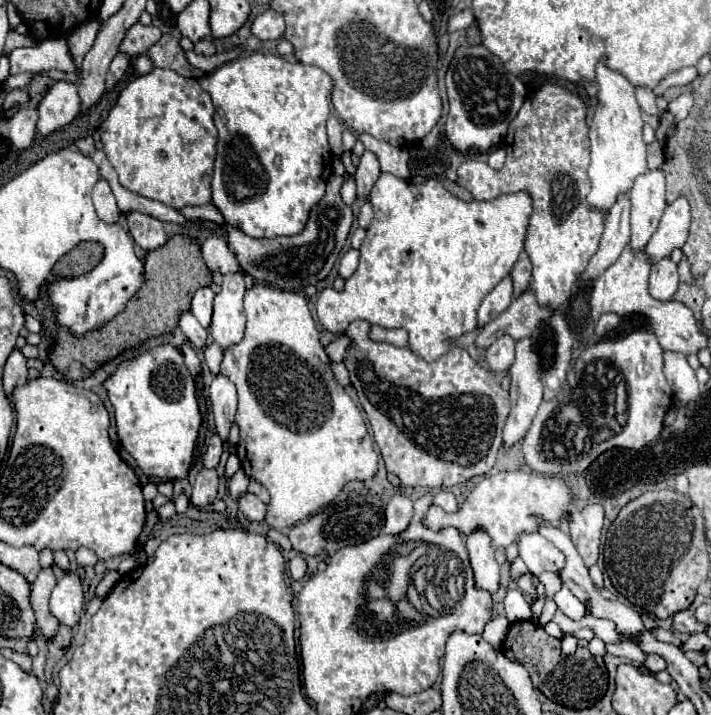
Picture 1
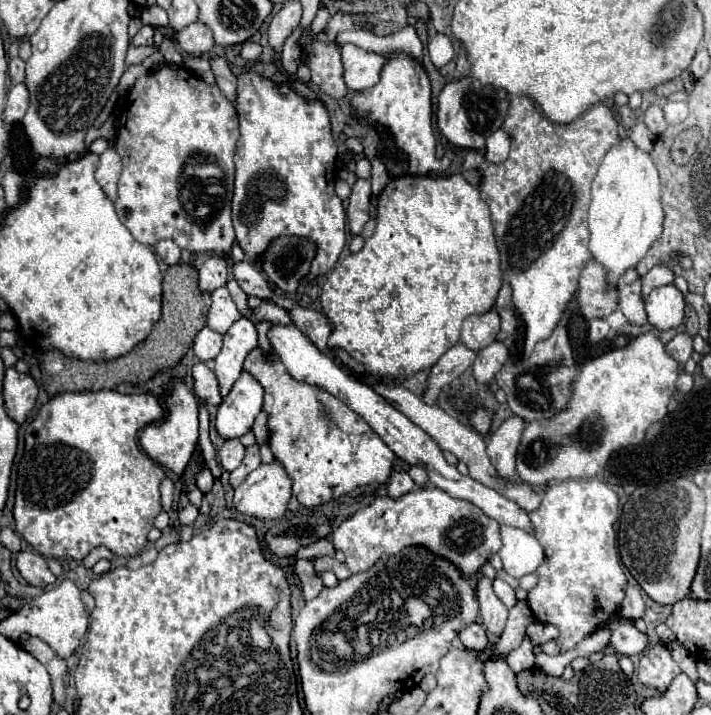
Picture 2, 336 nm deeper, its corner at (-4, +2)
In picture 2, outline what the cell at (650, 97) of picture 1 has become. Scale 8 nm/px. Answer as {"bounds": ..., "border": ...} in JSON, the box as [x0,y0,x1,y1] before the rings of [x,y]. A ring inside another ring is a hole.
{"bounds":[645,104,667,136],"border":[[[651,104],[651,106],[645,110],[645,124],[647,124],[647,128],[649,128],[655,136],[661,136],[661,134],[667,130],[667,120],[665,120],[665,116],[663,116],[661,104]]]}

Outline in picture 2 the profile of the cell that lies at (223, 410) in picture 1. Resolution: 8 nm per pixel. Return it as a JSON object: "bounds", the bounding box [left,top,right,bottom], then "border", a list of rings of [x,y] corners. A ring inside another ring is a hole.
{"bounds":[193,362,221,406],"border":[[[203,362],[193,366],[193,380],[195,380],[195,394],[199,396],[201,402],[205,404],[213,404],[219,406],[221,404],[221,392],[219,392],[219,382],[215,372],[205,366]]]}

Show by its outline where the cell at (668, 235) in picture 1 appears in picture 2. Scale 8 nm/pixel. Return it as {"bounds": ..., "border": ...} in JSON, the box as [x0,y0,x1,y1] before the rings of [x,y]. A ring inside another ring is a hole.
{"bounds":[641,266,675,298],"border":[[[653,266],[653,268],[641,278],[641,282],[643,282],[643,298],[647,298],[653,288],[663,286],[663,284],[671,284],[673,280],[675,280],[675,274],[673,274],[671,268],[667,268],[667,266]]]}

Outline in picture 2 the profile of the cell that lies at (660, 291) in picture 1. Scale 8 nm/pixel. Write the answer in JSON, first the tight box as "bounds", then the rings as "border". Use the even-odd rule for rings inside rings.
{"bounds":[645,284,685,330],"border":[[[673,284],[655,288],[645,300],[649,324],[659,330],[669,330],[679,326],[685,318],[683,308],[685,308],[683,294]]]}

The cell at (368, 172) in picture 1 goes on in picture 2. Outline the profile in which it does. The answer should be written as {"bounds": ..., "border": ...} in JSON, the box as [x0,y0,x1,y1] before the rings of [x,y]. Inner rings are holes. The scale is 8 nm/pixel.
{"bounds":[347,178,371,234],"border":[[[359,178],[353,184],[353,192],[349,196],[347,206],[347,222],[351,234],[359,234],[369,220],[369,204],[371,204],[371,180]]]}

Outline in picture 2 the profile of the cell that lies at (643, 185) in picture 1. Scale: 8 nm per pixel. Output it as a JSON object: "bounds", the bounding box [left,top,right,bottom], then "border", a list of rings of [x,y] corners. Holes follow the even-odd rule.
{"bounds":[619,278,647,326],"border":[[[637,278],[631,284],[621,284],[619,286],[619,306],[633,326],[643,326],[647,324],[647,312],[645,312],[645,302],[641,296],[641,280]]]}

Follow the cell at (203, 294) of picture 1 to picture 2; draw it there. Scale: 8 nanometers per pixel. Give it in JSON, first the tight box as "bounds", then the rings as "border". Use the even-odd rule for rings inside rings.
{"bounds":[207,288,241,334],"border":[[[217,288],[213,294],[211,294],[211,308],[209,308],[209,314],[207,314],[207,326],[219,334],[225,334],[229,330],[229,326],[241,316],[235,302],[231,300],[227,288]]]}

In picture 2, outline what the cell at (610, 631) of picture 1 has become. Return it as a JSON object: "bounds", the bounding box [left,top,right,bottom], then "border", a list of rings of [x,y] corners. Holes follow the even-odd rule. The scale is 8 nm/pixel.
{"bounds":[607,616,649,656],"border":[[[611,616],[607,626],[611,630],[611,646],[617,650],[617,654],[623,656],[635,656],[641,654],[649,646],[649,638],[645,632],[639,632],[633,622],[621,616]]]}

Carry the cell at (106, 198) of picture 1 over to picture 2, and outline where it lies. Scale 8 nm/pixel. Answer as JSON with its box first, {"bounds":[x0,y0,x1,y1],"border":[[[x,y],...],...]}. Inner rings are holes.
{"bounds":[95,148,121,200],"border":[[[107,148],[99,158],[101,160],[99,160],[95,178],[97,178],[99,186],[103,188],[103,192],[109,196],[109,200],[115,200],[117,198],[117,180],[121,176],[121,158],[113,148]]]}

